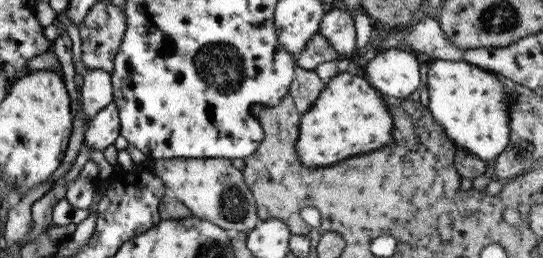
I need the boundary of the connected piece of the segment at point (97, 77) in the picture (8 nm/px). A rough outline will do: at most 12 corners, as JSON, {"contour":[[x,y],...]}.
{"contour":[[86,69],[82,110],[95,117],[113,101],[108,71]]}

